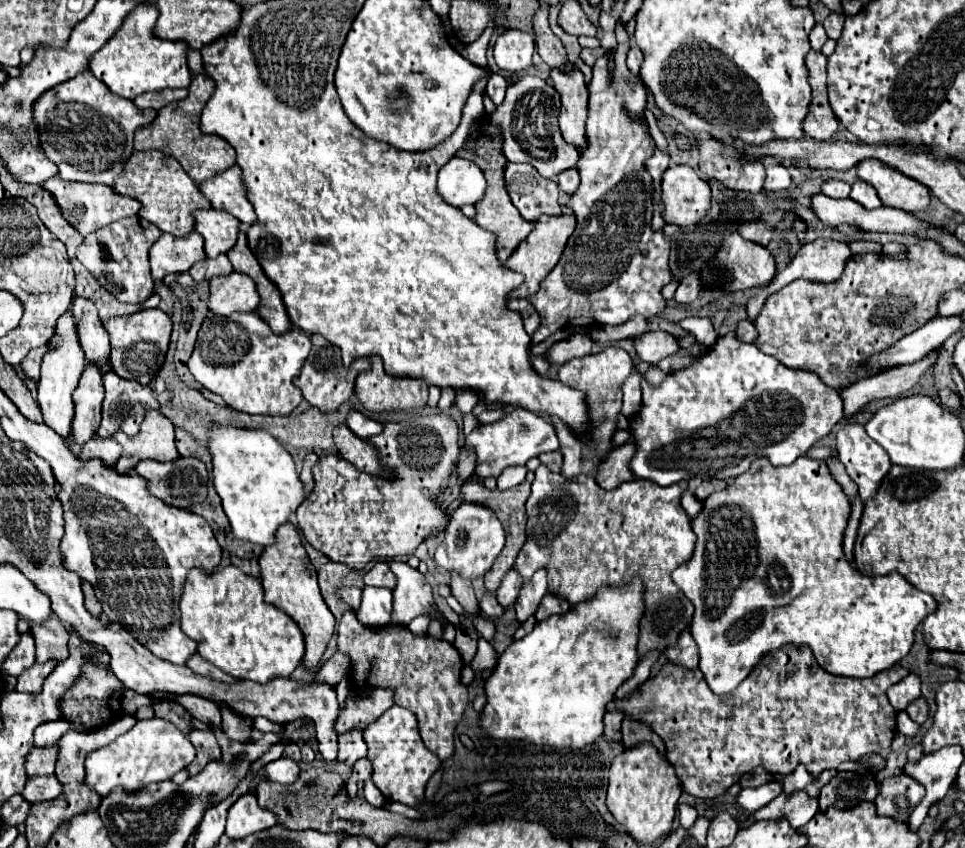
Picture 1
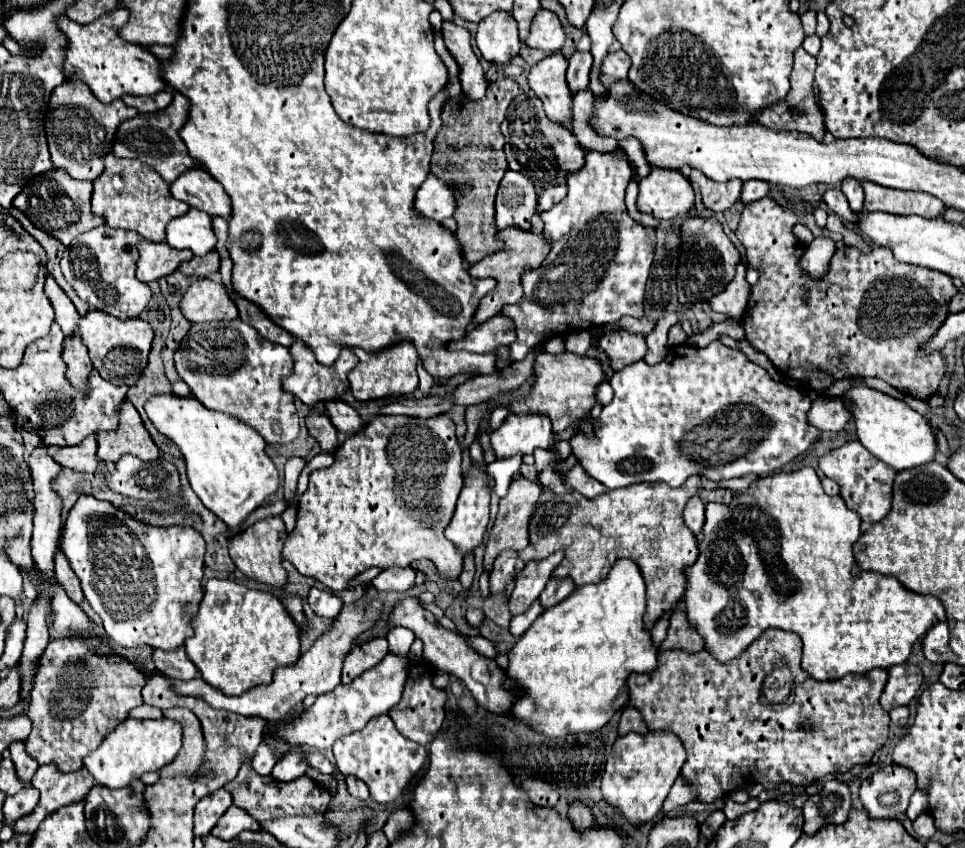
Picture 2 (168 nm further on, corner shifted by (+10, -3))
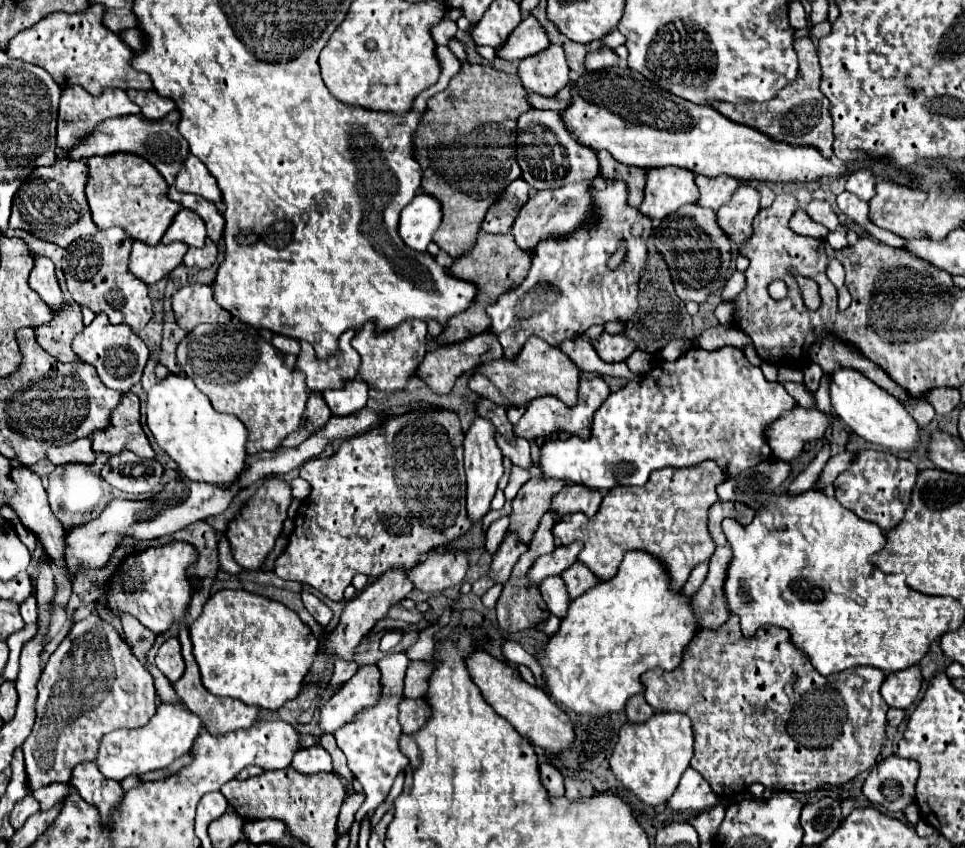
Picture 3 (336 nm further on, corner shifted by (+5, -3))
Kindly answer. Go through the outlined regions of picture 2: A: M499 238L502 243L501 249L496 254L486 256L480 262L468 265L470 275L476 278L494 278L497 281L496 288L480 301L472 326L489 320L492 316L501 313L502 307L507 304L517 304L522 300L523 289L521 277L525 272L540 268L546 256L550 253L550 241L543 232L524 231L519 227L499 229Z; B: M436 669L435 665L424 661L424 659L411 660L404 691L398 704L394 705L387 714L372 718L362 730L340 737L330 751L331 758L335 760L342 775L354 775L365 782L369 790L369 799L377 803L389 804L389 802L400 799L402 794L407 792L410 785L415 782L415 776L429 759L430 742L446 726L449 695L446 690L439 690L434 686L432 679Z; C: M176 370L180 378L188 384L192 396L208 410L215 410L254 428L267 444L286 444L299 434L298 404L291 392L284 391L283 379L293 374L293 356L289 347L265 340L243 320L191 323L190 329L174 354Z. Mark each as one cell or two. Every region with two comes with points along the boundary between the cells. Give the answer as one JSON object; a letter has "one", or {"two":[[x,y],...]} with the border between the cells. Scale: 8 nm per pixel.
{"A":"one","B":{"two":[[387,713],[395,727],[405,737],[423,744],[427,748]]},"C":"one"}

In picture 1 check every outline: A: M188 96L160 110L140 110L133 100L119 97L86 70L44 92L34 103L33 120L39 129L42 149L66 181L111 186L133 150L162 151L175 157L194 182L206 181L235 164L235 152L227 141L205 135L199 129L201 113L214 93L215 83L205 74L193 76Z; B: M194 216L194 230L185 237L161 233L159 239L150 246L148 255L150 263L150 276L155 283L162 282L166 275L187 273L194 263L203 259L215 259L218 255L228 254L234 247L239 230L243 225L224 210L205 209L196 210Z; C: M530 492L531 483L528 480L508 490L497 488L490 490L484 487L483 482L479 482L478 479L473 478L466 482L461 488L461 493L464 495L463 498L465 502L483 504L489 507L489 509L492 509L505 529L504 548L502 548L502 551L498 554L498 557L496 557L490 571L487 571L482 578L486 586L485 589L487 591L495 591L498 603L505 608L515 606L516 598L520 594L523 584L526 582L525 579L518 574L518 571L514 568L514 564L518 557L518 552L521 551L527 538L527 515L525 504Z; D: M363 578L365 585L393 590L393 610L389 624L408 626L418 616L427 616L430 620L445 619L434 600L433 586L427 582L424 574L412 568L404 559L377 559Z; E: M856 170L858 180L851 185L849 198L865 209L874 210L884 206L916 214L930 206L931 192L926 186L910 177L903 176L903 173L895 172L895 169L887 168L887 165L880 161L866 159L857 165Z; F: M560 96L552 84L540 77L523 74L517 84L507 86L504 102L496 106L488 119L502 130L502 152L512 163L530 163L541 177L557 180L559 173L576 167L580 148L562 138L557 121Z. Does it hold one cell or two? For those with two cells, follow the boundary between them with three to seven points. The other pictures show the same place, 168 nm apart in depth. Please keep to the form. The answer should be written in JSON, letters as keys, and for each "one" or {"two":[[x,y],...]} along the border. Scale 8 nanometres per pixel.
{"A":{"two":[[157,110],[156,116],[153,119],[134,132],[132,140],[133,149]]},"B":{"two":[[193,232],[197,232],[201,236],[203,250],[207,257]]},"C":{"two":[[513,568],[501,578],[495,592]]},"D":{"two":[[388,561],[389,569],[396,580],[393,590]]},"E":{"two":[[858,178],[865,180],[875,189],[875,193],[882,205]]},"F":"one"}

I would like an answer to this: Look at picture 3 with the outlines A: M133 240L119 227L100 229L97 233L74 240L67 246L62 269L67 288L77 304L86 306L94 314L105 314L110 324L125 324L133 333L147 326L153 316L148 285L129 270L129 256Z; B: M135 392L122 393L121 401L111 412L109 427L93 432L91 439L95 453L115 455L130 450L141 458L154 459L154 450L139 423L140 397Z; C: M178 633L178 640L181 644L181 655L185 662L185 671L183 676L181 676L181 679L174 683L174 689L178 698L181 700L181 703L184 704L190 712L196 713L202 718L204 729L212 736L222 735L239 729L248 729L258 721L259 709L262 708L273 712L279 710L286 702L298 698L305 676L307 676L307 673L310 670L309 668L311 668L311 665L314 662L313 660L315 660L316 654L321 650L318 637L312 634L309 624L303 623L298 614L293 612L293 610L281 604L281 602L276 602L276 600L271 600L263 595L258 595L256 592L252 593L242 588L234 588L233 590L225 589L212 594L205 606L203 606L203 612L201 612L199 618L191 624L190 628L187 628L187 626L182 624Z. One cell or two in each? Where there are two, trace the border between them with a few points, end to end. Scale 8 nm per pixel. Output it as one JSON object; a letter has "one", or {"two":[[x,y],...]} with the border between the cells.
{"A":"one","B":"one","C":{"two":[[188,628],[191,651],[201,683],[215,695],[238,699],[258,709]]}}

